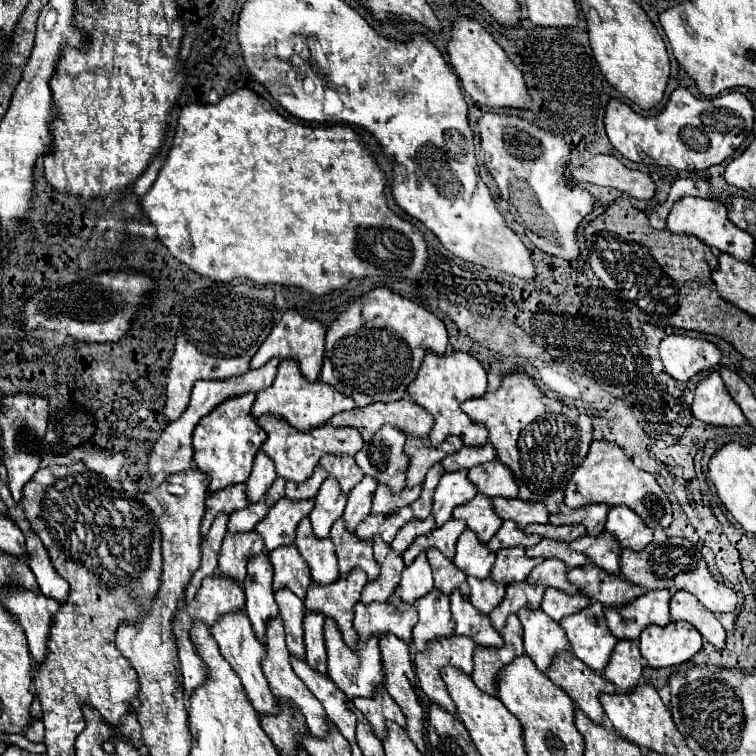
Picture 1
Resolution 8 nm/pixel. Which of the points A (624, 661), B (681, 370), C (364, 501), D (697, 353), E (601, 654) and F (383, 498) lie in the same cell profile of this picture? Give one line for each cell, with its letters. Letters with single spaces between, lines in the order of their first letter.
A
B D
C
E
F

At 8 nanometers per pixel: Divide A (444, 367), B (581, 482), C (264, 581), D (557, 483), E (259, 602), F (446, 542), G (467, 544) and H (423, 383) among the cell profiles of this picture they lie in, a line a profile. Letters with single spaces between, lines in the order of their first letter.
A H
B
C E
D
F
G

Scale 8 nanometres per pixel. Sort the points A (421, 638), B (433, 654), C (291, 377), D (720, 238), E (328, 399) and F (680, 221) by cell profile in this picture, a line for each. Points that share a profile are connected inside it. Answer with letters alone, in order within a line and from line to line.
A
B
C E
D F

